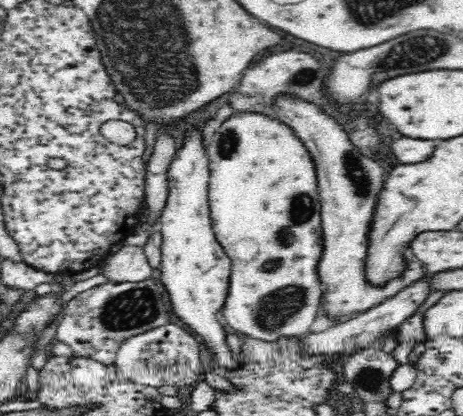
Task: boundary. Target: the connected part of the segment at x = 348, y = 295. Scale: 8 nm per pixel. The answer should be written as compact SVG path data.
M279 94L271 103L271 114L293 129L314 158L323 231L323 253L317 263L317 275L320 285L323 285L320 295L321 314L333 325L344 323L385 303L387 299L393 299L405 287L422 279L424 274L421 265L405 254L402 255L404 266L401 273L389 278L384 284L375 284L367 278L369 233L374 225L379 193L383 191L385 169L375 159L365 157L362 149L349 139L342 123L324 111L318 103L293 94Z

